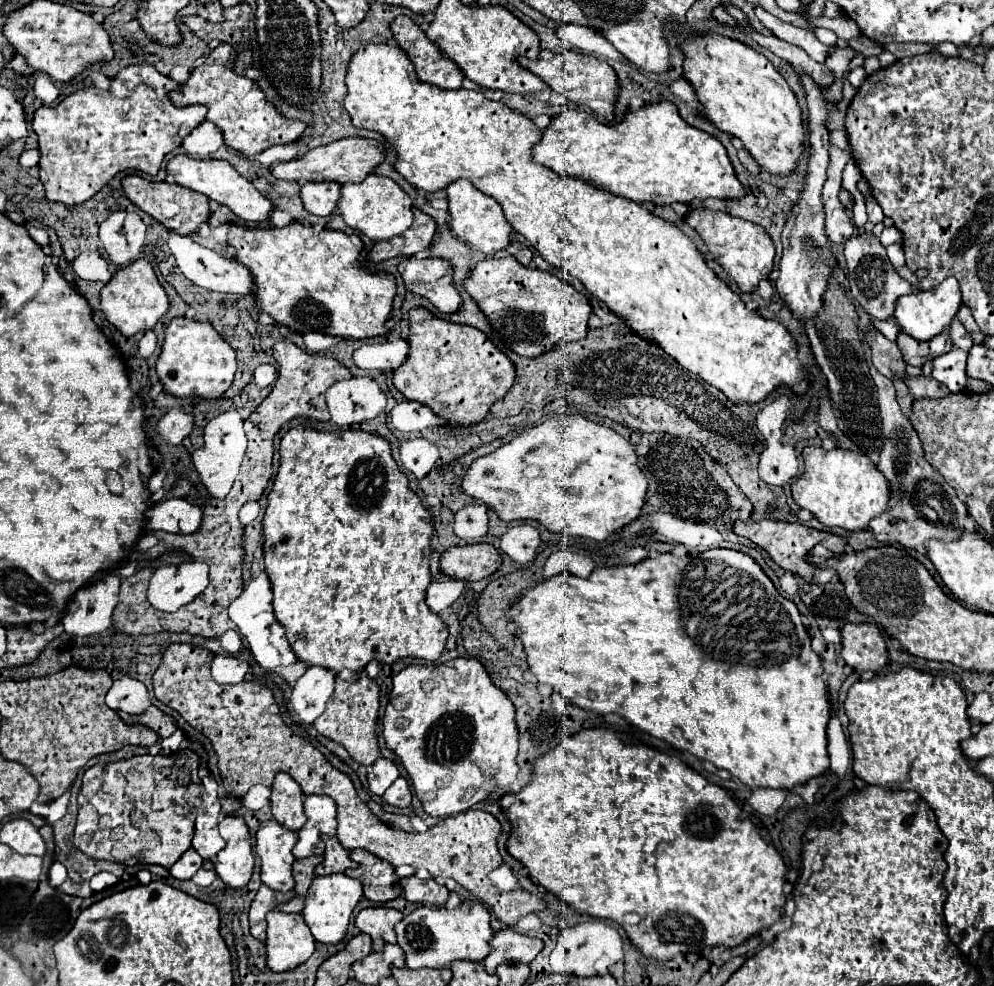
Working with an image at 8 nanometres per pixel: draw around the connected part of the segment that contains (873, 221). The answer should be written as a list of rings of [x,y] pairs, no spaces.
[[[867,199],[865,203],[867,203],[867,215],[869,215],[869,221],[867,221],[867,225],[865,225],[865,231],[871,233],[873,227],[885,219],[885,215],[883,215],[881,205],[879,205],[875,199]]]

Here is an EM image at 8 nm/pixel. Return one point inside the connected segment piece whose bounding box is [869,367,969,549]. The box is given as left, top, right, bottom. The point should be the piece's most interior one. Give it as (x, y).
(924, 507)

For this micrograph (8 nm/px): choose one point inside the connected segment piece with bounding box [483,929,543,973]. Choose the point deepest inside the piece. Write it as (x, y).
(506, 946)

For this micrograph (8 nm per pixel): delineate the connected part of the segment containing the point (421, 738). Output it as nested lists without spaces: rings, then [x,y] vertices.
[[[451,659],[447,663],[435,663],[435,665],[407,665],[403,671],[399,671],[393,677],[393,691],[389,695],[389,703],[387,703],[385,717],[383,717],[383,737],[385,737],[387,747],[401,759],[403,767],[409,773],[415,795],[419,797],[425,813],[431,815],[431,817],[449,817],[449,815],[455,815],[455,813],[469,811],[479,801],[487,799],[493,789],[511,785],[517,779],[517,773],[519,773],[519,765],[515,761],[517,745],[519,745],[519,729],[517,729],[517,723],[515,723],[515,705],[511,703],[511,699],[501,689],[497,689],[493,685],[487,669],[477,659]]]

